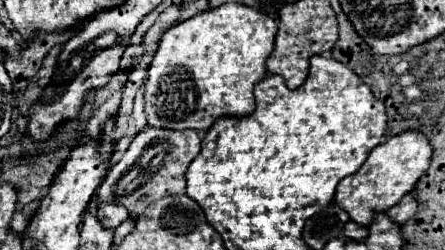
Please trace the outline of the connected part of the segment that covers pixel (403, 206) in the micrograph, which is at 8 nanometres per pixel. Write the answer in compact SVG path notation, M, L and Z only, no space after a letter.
M407 193L407 195L403 197L403 201L399 201L397 205L393 205L393 207L387 211L387 215L389 215L395 223L403 225L407 219L411 219L411 217L415 215L415 211L417 211L417 199L415 199L413 193Z

